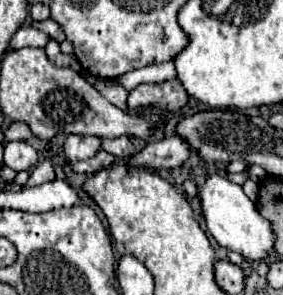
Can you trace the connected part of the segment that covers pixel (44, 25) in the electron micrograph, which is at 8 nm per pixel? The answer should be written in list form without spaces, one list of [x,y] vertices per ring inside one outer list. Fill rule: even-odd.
[[[43,20],[43,22],[33,22],[31,26],[35,26],[37,30],[41,30],[41,32],[45,32],[45,34],[49,34],[53,40],[57,40],[57,42],[63,42],[65,40],[65,34],[63,34],[63,30],[61,30],[61,26],[55,22],[55,20]]]

